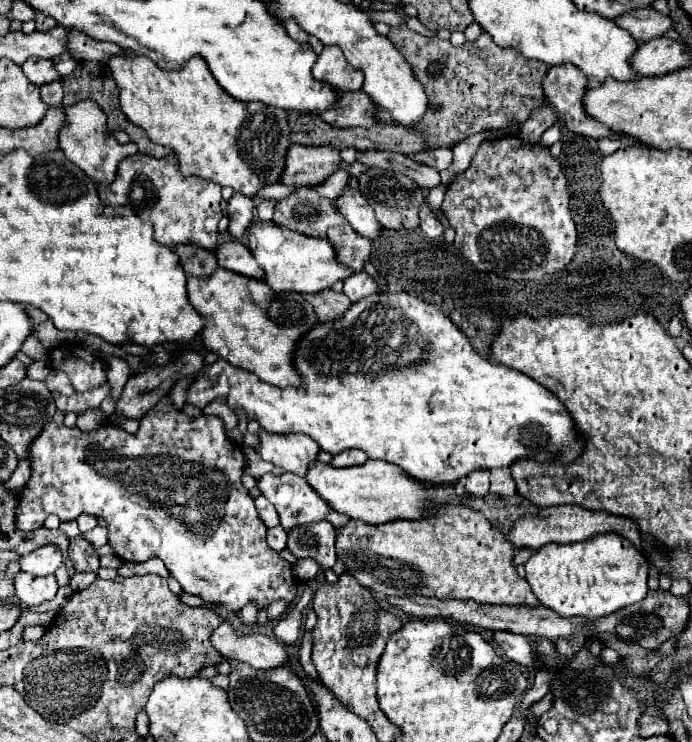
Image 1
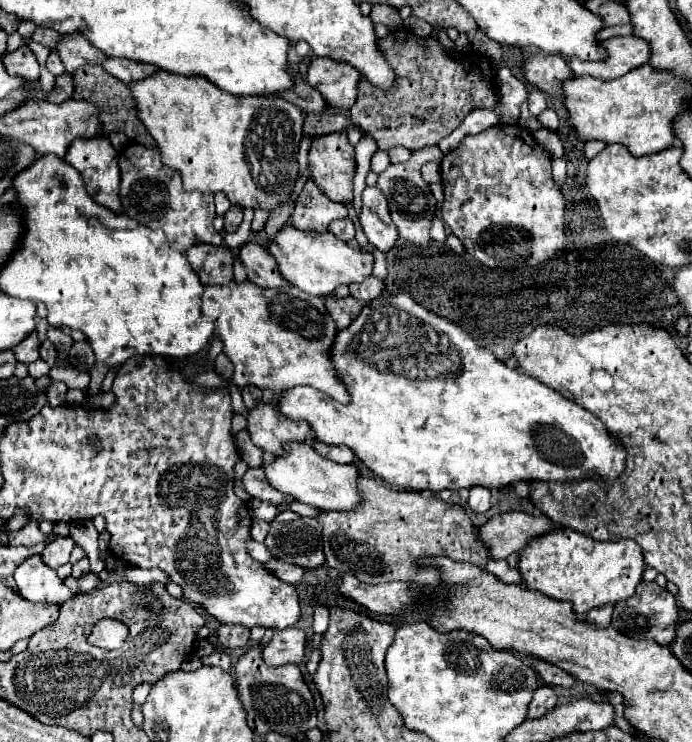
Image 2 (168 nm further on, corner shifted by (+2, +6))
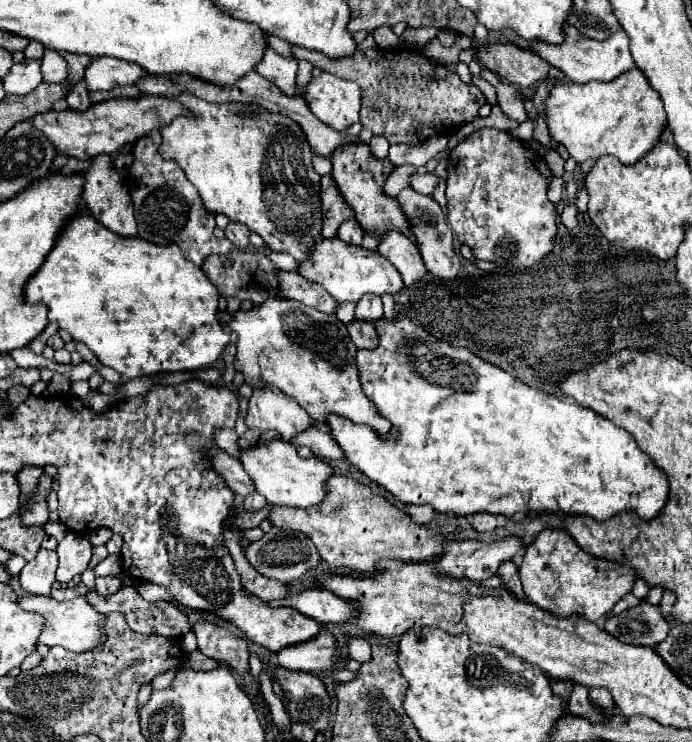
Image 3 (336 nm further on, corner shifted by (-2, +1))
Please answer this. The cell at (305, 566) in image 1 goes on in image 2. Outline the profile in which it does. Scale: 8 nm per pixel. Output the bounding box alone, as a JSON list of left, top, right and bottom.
[265,560,305,584]

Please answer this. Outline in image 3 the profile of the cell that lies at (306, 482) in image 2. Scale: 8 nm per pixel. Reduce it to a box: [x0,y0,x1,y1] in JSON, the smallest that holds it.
[239,439,333,509]

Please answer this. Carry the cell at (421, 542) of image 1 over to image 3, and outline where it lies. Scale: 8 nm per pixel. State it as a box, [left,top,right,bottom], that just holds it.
[267,475,445,575]

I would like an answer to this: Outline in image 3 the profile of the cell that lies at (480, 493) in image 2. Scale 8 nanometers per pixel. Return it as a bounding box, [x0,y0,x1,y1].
[473,513,497,533]

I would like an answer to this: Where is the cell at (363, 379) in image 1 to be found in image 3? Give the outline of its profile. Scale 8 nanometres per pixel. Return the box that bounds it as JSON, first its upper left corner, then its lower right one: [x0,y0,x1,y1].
[329,317,669,521]

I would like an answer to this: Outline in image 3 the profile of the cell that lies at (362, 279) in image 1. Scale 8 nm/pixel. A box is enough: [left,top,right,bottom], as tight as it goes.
[355,295,383,323]

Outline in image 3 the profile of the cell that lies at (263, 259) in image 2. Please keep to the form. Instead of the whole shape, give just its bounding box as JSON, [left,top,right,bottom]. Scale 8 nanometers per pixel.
[279,271,339,315]

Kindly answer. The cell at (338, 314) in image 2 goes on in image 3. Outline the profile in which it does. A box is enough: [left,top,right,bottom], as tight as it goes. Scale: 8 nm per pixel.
[347,321,379,349]

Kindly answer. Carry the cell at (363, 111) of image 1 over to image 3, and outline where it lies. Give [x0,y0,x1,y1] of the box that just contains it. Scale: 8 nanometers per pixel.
[257,47,297,95]

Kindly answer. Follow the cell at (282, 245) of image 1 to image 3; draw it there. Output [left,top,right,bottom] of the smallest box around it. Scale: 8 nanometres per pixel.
[299,237,405,303]

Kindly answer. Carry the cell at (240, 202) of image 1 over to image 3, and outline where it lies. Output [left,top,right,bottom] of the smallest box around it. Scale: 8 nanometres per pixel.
[225,223,249,249]

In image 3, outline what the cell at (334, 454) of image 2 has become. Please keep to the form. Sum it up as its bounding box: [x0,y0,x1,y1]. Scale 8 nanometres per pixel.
[293,425,343,461]

